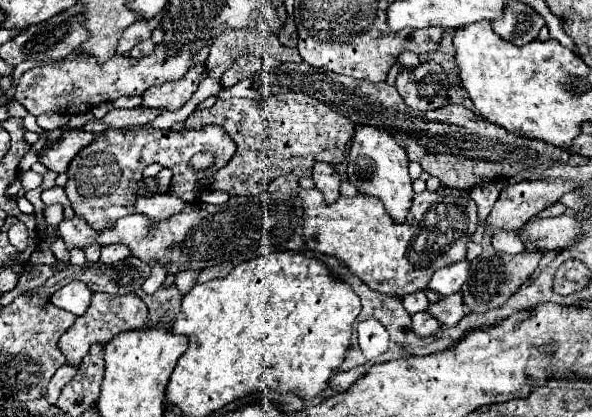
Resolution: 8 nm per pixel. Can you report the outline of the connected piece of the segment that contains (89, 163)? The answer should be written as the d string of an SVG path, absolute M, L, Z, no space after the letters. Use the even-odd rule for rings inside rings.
M152 125L128 127L128 131L108 129L104 133L98 133L96 139L70 161L66 171L68 183L64 185L64 191L78 217L82 217L94 229L106 229L110 221L118 221L118 217L136 213L134 211L136 191L142 179L144 167L152 163L160 163L162 167L168 167L168 169L176 167L176 181L172 181L170 193L184 201L194 201L202 193L202 189L198 187L198 181L212 177L214 175L212 171L218 171L224 165L228 165L234 153L236 153L234 141L218 125L208 125L202 131L154 129ZM200 151L210 151L216 157L216 163L208 171L190 171L190 165L188 165L190 157Z

